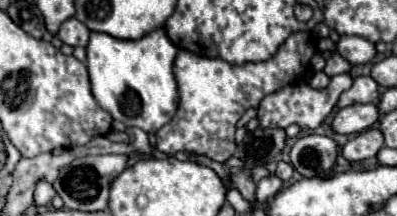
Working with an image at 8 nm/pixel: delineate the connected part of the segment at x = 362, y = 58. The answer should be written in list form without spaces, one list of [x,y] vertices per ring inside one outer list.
[[[343,35],[337,43],[337,51],[343,59],[347,59],[351,65],[365,65],[369,63],[377,51],[375,45],[369,39],[361,39],[361,37],[349,37]]]

